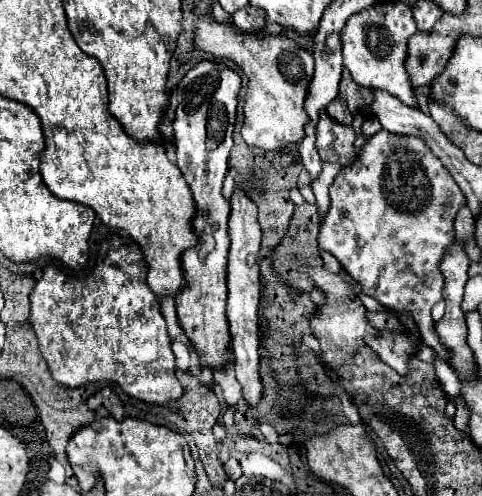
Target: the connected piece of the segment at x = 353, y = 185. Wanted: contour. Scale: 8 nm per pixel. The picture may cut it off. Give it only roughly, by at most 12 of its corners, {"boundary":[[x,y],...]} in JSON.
{"boundary":[[380,130],[330,186],[320,248],[364,294],[430,310],[466,198],[420,138]]}

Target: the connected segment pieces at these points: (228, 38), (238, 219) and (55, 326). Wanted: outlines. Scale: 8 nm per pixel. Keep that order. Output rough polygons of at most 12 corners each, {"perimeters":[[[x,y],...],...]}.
{"perimeters":[[[198,18],[194,46],[248,76],[242,138],[300,142],[314,58],[284,36]],[[242,186],[230,196],[226,316],[234,372],[262,402],[260,224]],[[140,246],[86,276],[46,266],[32,324],[66,388],[178,400]]]}

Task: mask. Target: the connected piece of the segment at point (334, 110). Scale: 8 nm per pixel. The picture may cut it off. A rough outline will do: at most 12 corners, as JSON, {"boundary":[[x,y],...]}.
{"boundary":[[336,98],[328,106],[328,116],[344,126],[352,124],[352,114]]}

